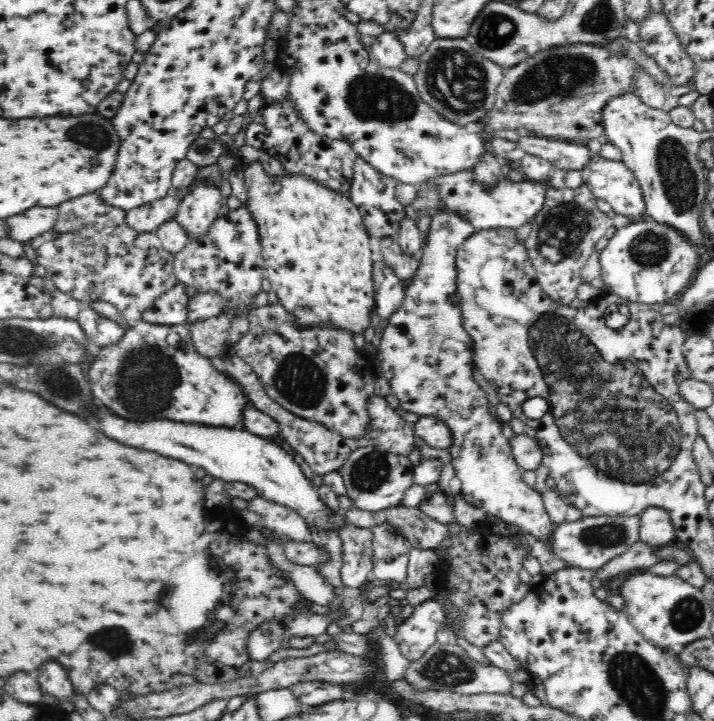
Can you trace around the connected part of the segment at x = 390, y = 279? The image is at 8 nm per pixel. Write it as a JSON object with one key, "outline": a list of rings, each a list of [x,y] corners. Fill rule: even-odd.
{"outline":[[[384,261],[373,264],[375,309],[378,316],[388,318],[404,302],[405,286]]]}

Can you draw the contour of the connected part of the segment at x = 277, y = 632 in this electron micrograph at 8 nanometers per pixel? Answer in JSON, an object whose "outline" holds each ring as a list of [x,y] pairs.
{"outline":[[[278,620],[264,622],[264,624],[256,626],[246,640],[248,657],[256,661],[266,660],[279,648],[286,647],[285,640],[286,636],[281,622]]]}

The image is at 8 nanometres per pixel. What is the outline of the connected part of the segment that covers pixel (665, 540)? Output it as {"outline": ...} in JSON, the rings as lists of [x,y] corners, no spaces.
{"outline":[[[650,507],[643,510],[640,516],[640,542],[662,547],[676,539],[674,523],[666,510]]]}

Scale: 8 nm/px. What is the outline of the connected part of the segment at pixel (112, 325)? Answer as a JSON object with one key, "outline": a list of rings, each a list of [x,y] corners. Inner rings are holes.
{"outline":[[[87,305],[82,307],[76,319],[96,349],[118,342],[126,331],[118,322],[100,315]]]}

